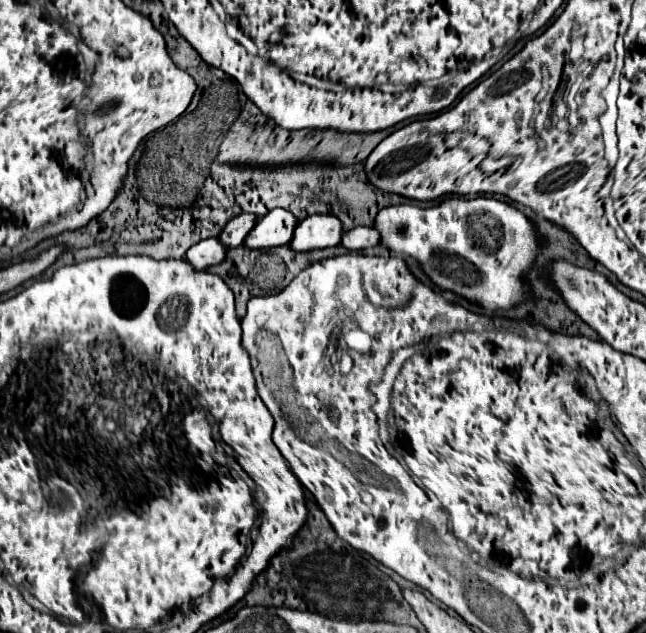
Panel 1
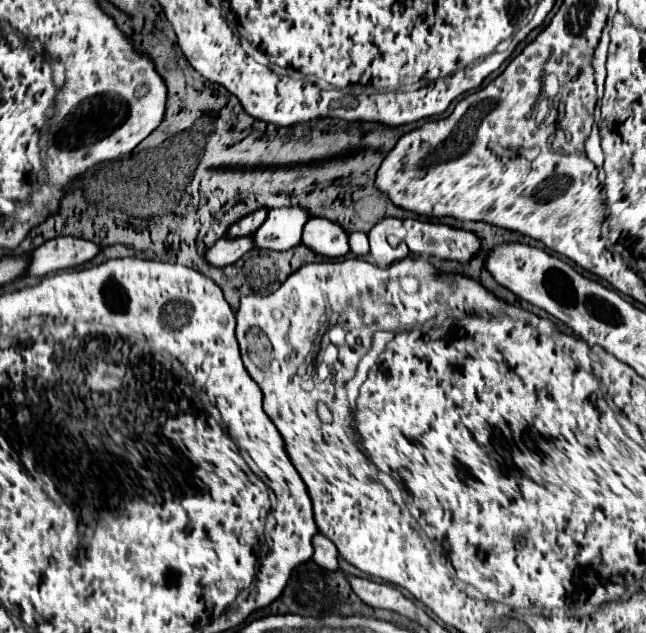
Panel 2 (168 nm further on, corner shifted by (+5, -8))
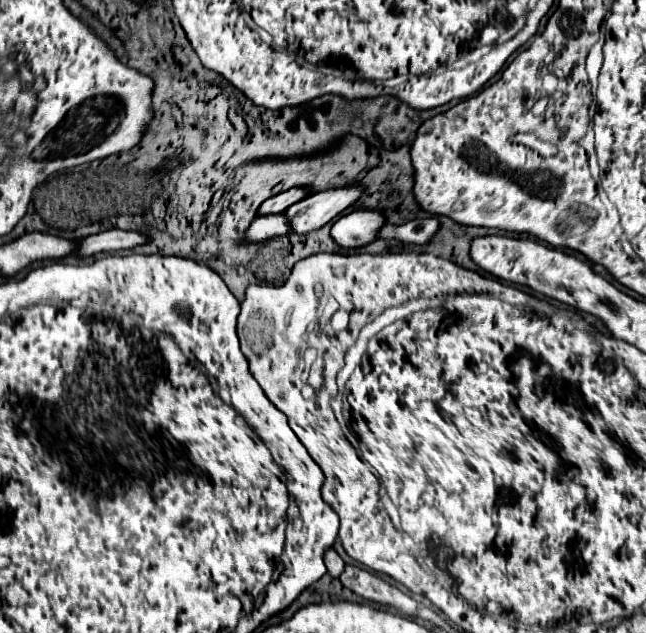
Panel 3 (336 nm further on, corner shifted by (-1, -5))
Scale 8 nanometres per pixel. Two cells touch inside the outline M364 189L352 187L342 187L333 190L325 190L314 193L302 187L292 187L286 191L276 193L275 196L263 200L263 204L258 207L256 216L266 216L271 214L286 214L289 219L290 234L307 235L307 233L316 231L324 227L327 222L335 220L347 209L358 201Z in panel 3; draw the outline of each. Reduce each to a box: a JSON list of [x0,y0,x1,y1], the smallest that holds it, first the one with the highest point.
[[285,187,364,235],[256,187,310,216]]

